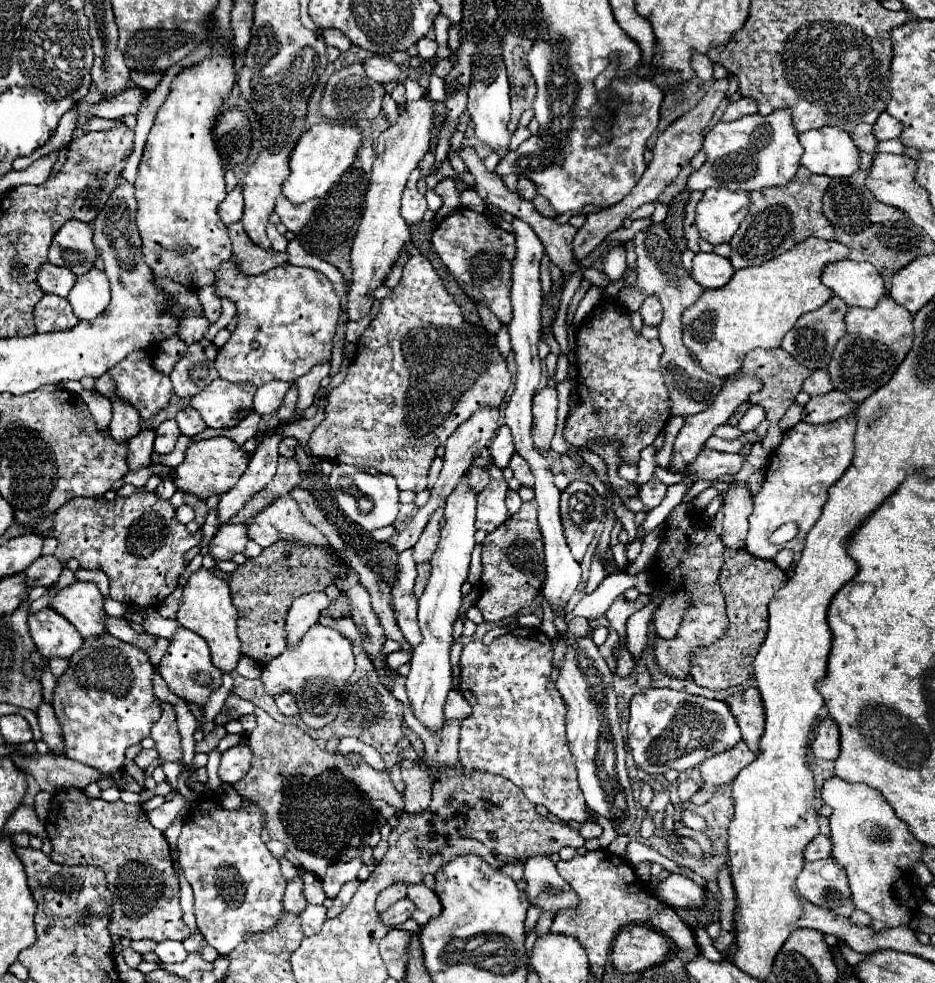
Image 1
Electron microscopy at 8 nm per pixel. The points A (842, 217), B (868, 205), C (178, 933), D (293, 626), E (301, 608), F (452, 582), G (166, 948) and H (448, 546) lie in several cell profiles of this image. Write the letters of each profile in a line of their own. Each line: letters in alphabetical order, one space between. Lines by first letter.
A B
C
D E
F H
G

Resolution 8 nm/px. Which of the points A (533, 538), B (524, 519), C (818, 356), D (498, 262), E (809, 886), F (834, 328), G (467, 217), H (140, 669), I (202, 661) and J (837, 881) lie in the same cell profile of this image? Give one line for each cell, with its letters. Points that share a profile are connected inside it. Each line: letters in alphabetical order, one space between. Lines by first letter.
A B
C F
D G
E J
H
I

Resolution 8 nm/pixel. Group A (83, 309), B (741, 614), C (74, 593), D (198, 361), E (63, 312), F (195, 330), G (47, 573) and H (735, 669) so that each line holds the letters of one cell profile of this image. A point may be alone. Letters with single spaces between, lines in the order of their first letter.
A
B H
C
D
E
F
G

